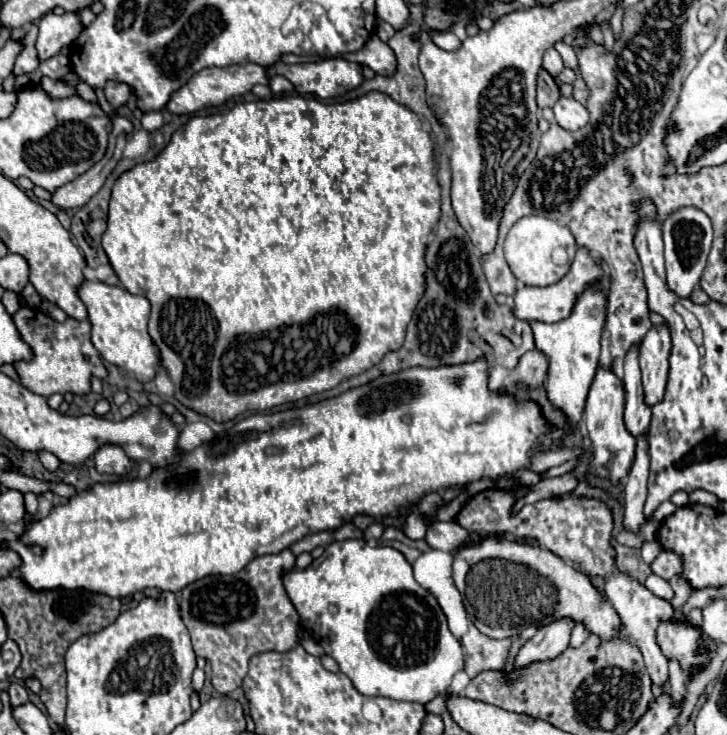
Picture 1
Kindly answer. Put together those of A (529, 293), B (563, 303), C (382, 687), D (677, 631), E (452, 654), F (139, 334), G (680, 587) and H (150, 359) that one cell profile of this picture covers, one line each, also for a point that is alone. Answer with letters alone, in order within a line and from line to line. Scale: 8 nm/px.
A B
C E
D
F H
G

